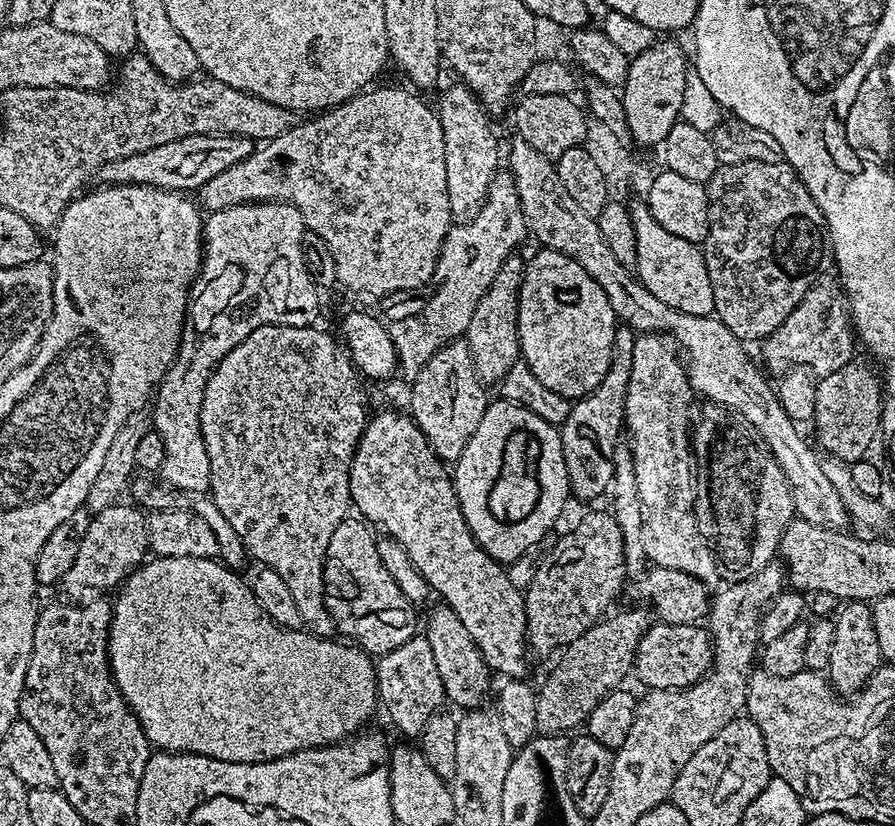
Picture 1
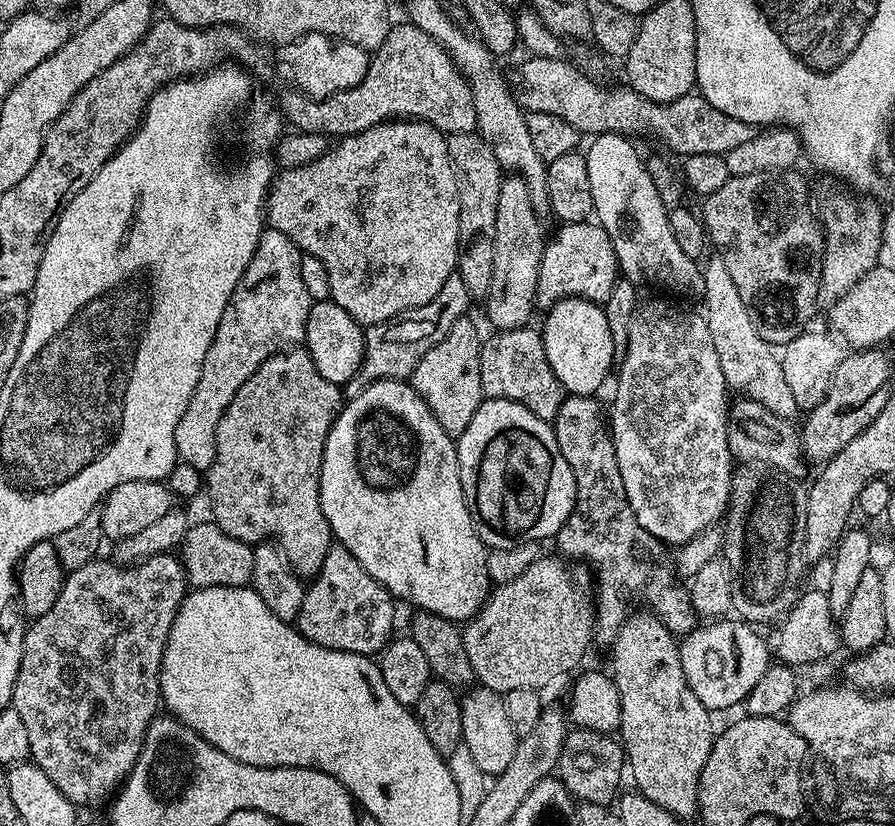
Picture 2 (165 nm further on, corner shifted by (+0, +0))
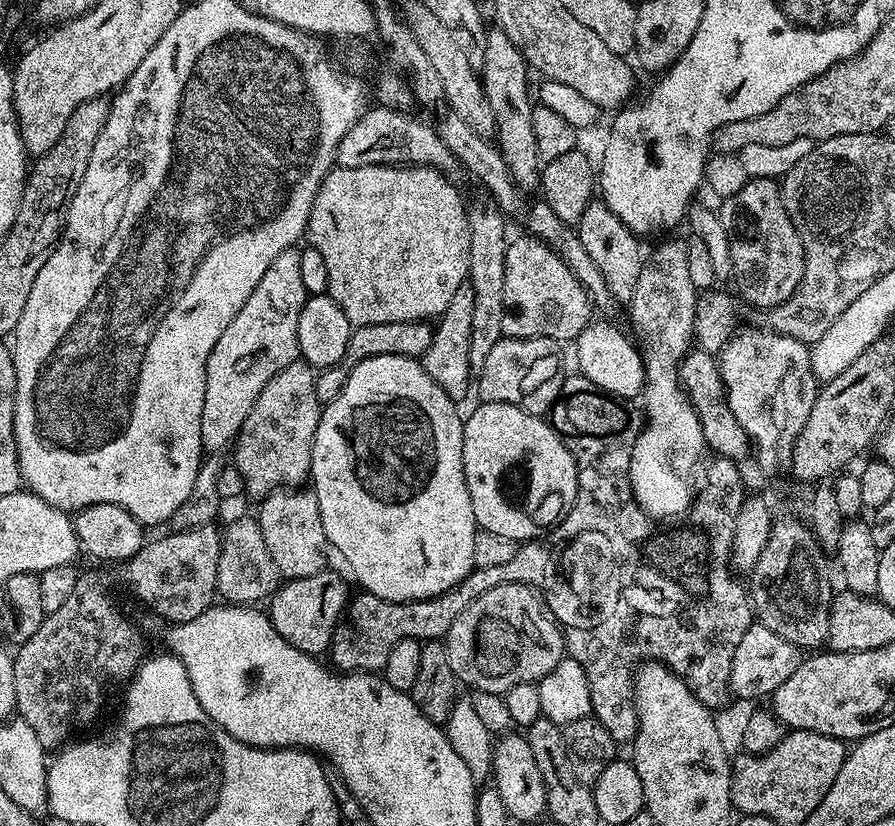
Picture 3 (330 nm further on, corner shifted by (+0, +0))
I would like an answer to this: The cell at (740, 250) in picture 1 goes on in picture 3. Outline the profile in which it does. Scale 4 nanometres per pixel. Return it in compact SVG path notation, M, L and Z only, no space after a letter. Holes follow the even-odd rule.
M749 179L738 194L726 198L719 206L718 215L730 240L734 280L740 283L745 302L767 310L799 292L804 277L804 247L784 205L781 185L774 180Z

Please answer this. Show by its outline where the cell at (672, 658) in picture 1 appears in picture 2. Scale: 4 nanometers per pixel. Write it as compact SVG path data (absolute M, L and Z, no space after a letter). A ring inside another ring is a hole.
M720 618L715 622L708 622L705 626L698 626L687 636L679 641L679 651L681 658L682 672L688 683L689 689L697 695L702 706L709 710L729 710L735 706L743 705L745 698L754 690L754 685L758 683L758 678L766 674L770 667L768 652L770 656L770 644L759 636L757 629L748 622L736 622L740 624L732 625L731 619Z

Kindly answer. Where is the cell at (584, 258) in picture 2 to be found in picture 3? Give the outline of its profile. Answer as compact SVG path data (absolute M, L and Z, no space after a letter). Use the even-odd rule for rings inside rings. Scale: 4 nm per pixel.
M515 237L509 243L503 273L503 337L549 337L557 342L570 342L591 321L592 303L588 292L577 282L569 267L536 237Z

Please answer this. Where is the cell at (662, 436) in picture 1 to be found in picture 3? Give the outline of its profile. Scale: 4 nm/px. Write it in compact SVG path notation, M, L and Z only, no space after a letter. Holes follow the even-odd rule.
M668 240L665 244L660 244L653 250L652 256L650 255L645 259L642 266L642 274L638 274L638 286L634 286L634 298L630 305L630 311L632 311L632 324L636 327L636 332L640 335L638 339L639 347L642 349L642 357L644 363L644 385L642 391L642 416L643 424L638 434L638 438L632 443L632 457L630 458L630 470L628 471L628 477L630 478L630 486L632 487L632 493L640 508L648 516L655 518L657 521L664 522L663 520L667 516L680 516L683 517L687 513L688 509L692 507L694 499L694 488L692 492L692 472L696 472L705 463L704 452L706 453L706 445L704 443L704 435L702 434L702 422L698 422L698 414L694 410L694 406L688 401L688 396L684 392L684 388L680 385L680 362L688 355L690 349L694 344L694 333L696 330L696 298L698 290L694 286L694 282L690 282L690 273L688 263L686 263L686 243L681 240Z

